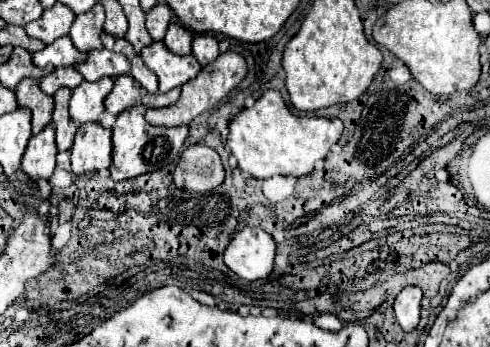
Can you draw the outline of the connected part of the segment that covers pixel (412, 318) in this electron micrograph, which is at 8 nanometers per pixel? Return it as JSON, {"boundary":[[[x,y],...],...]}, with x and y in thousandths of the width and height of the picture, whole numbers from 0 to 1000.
{"boundary":[[[824,827],[804,862],[808,925],[824,954],[841,954],[857,919],[857,862],[861,839],[853,827]]]}

